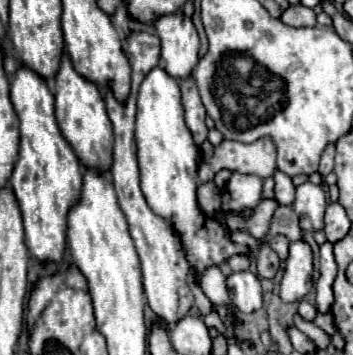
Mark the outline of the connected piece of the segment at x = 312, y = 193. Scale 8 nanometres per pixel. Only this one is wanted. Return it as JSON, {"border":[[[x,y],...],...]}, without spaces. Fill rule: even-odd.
{"border":[[[310,181],[296,187],[294,211],[300,219],[300,227],[306,231],[320,231],[324,227],[324,209],[328,205],[326,193],[320,185]]]}

